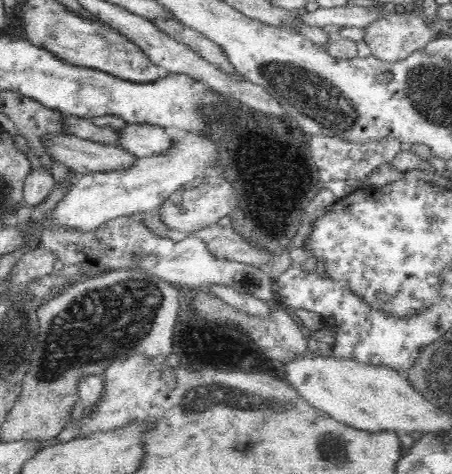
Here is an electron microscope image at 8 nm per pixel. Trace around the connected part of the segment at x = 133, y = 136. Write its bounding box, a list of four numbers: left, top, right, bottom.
[119,123,174,158]

